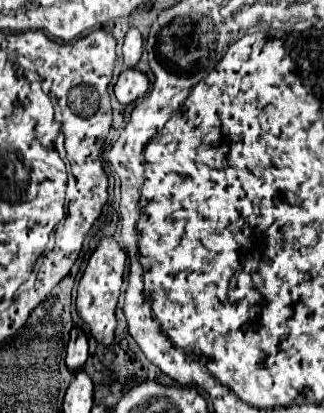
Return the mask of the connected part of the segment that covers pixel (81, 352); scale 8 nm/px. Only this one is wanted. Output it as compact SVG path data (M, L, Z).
M74 327L70 331L70 343L68 343L68 349L66 349L66 367L76 375L78 371L82 371L86 357L88 357L86 335L80 329Z

